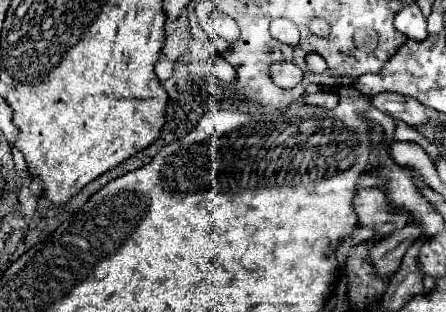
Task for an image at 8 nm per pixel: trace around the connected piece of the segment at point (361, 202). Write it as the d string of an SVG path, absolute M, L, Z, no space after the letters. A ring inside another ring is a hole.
M367 187L359 189L353 201L355 213L359 215L359 225L369 227L375 233L393 233L403 229L401 225L409 223L409 215L401 215L401 211L393 211L389 203L385 203L385 191L381 187ZM399 225L399 227L389 227Z

